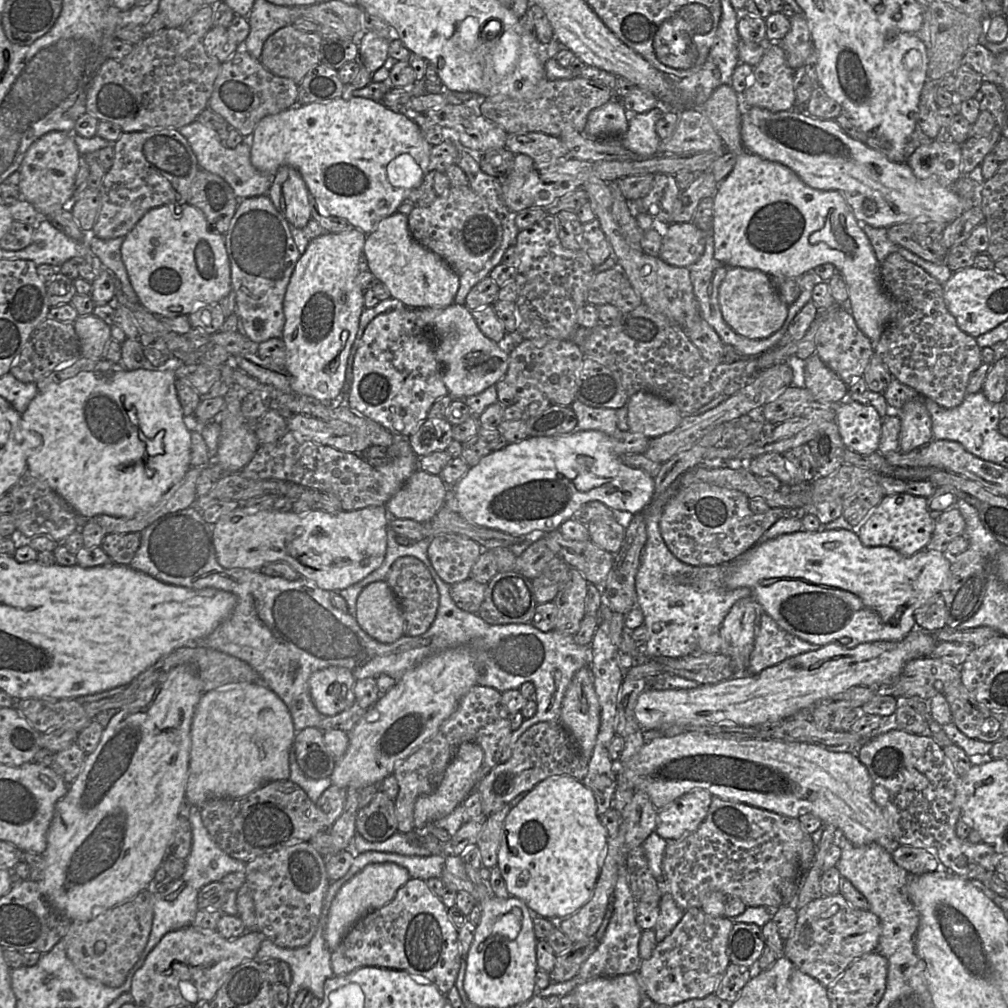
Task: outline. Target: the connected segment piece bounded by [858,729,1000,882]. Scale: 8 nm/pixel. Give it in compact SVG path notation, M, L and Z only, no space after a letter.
M899 729L878 733L860 748L858 758L872 779L873 800L883 811L890 832L899 845L928 849L938 858L940 867L965 879L982 882L996 873L1000 856L991 845L984 842L973 844L956 835L956 824L962 813L956 796L961 777L955 772L942 747L931 736L914 735Z

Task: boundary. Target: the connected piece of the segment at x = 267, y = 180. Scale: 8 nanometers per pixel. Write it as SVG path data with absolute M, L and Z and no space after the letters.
M197 120L180 127L178 130L190 144L200 168L223 178L232 187L238 198L267 195L274 175L263 173L252 165L250 160L251 144L253 141L252 133L248 136L243 136L243 141L235 148L228 148L225 146L225 142L221 141L215 129Z

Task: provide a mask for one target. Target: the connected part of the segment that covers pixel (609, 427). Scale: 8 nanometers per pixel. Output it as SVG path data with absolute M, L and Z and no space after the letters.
M577 399L570 407L577 417L577 430L595 430L611 436L618 429L618 410L590 407Z

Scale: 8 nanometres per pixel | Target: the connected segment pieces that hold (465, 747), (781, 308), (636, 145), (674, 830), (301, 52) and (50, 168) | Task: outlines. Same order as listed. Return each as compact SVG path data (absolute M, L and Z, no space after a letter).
M465 742L459 746L438 789L432 794L417 798L414 808L415 829L423 829L427 824L437 822L449 815L458 805L463 804L469 794L477 788L477 773L483 760L484 751L477 743Z
M728 267L719 288L720 310L724 321L739 335L749 339L765 339L784 324L788 305L779 295L772 278L756 269Z
M664 107L641 114L629 114L628 130L621 137L623 146L636 158L649 159L659 154L660 138L656 133L656 122L662 117Z
M694 789L659 810L655 832L667 841L695 832L707 817L713 795Z
M292 25L283 27L265 41L259 61L272 74L289 78L299 84L304 76L320 62L323 38L318 33L303 32Z
M50 131L36 139L27 149L20 165L18 184L22 199L28 201L41 214L48 215L63 208L73 195L77 170L80 166L80 152L71 134Z

